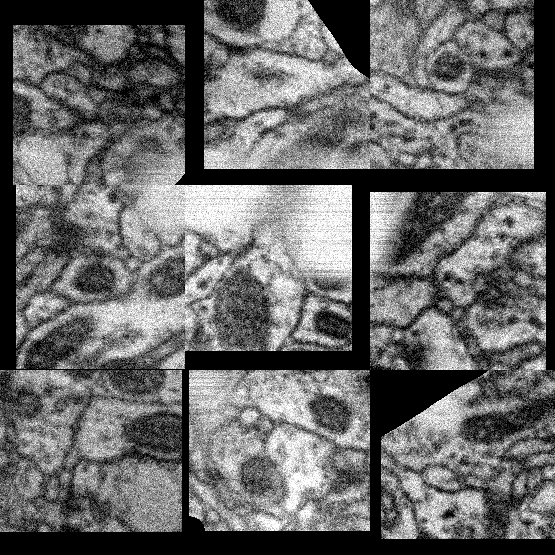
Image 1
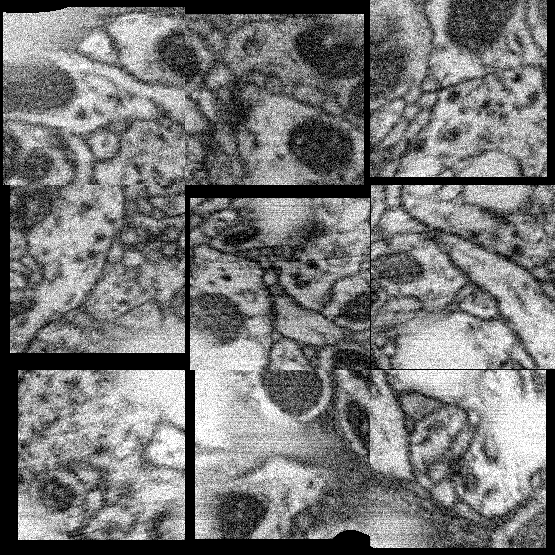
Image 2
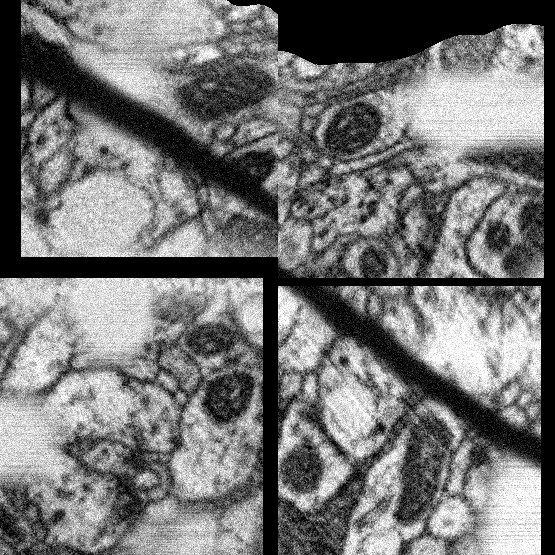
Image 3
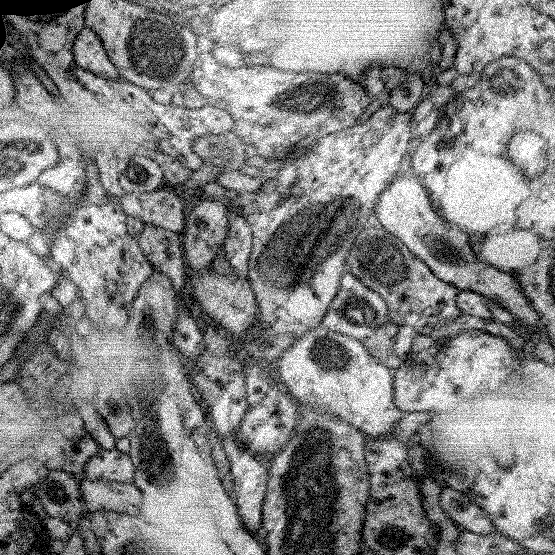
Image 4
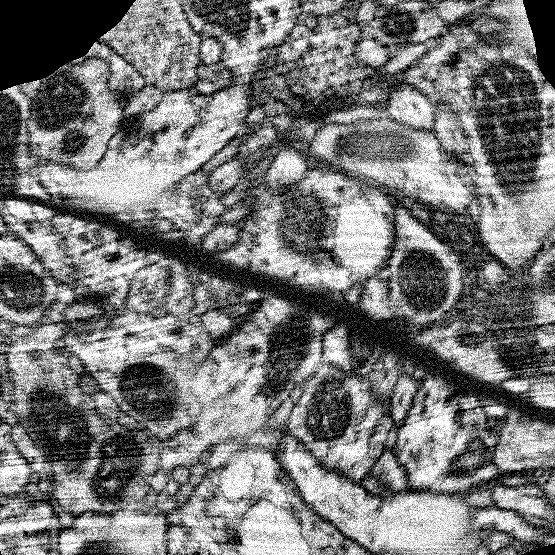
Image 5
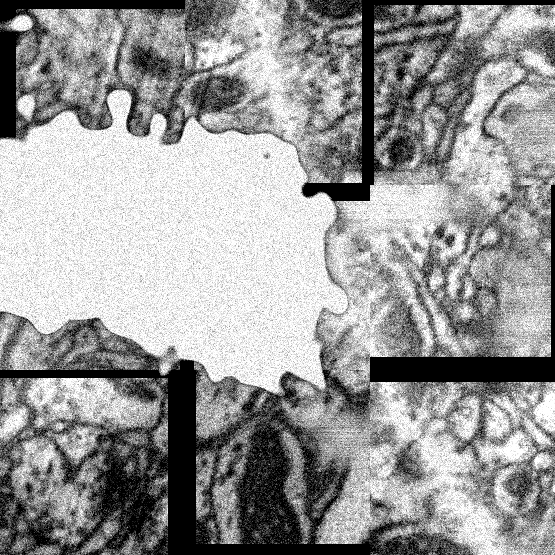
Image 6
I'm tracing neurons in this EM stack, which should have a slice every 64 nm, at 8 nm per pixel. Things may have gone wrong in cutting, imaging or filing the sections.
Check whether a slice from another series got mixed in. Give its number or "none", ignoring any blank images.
none

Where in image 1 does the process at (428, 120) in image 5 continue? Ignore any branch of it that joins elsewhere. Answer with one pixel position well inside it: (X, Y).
(143, 243)

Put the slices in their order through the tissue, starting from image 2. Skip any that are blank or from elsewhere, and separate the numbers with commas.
2, 5, 3, 6, 4, 1

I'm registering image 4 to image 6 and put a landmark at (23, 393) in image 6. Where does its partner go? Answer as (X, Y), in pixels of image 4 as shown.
(532, 355)

